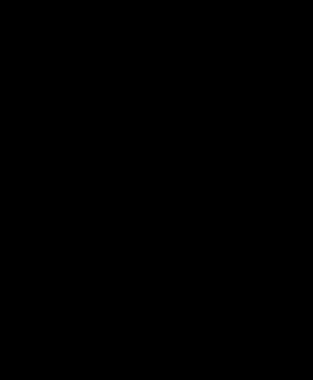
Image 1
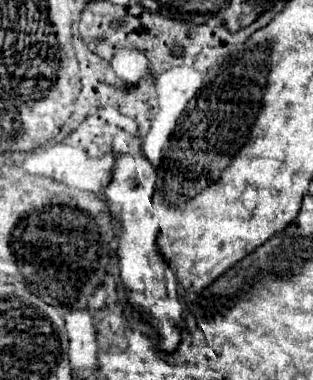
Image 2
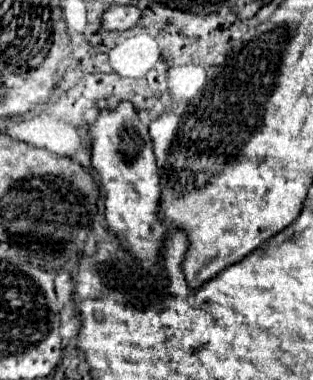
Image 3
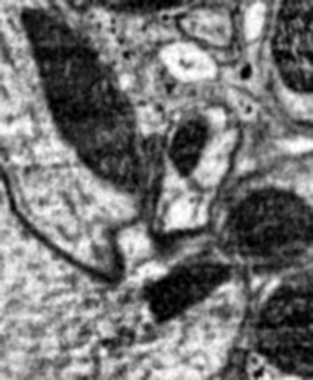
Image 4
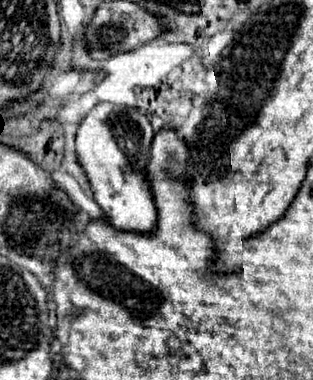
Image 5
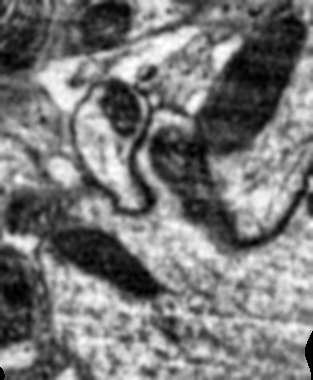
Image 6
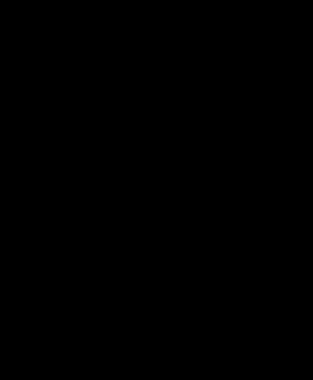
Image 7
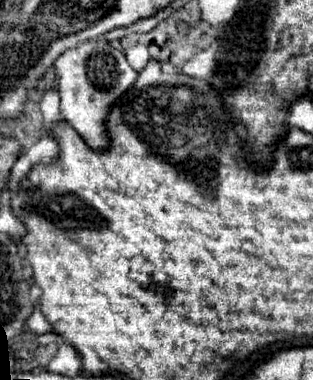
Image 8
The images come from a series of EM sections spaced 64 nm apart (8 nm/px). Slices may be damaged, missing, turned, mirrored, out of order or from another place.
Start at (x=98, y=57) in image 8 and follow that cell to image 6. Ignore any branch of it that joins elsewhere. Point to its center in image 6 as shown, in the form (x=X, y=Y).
(x=110, y=124)

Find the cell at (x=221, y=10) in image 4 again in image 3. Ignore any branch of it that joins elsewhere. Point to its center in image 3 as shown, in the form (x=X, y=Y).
(x=119, y=18)

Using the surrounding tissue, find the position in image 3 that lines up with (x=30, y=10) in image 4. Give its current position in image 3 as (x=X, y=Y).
(x=298, y=15)

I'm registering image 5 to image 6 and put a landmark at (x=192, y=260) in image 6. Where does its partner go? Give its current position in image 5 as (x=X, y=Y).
(x=194, y=274)

